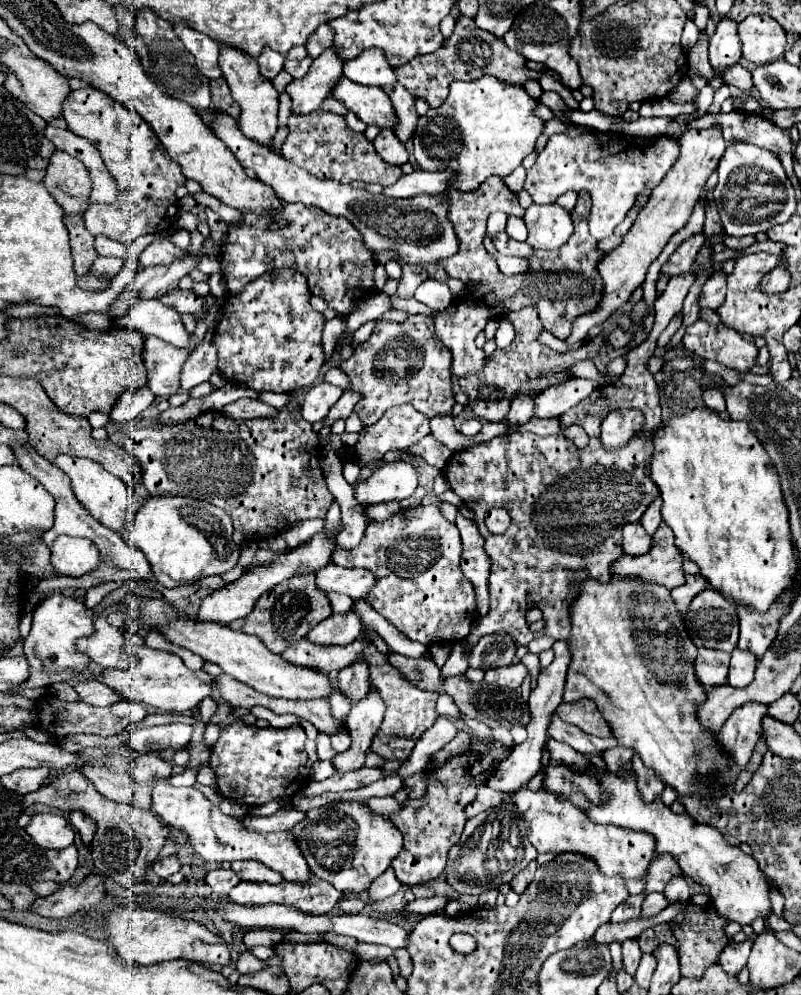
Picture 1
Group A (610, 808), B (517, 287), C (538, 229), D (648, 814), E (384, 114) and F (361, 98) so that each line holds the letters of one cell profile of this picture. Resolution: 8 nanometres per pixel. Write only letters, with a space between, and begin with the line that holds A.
A D
B
C
E F

